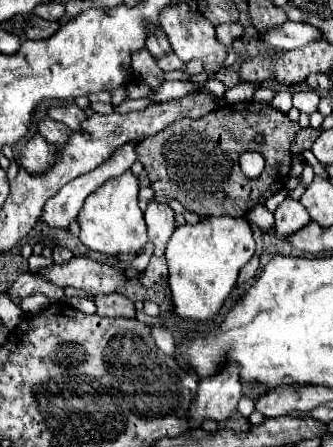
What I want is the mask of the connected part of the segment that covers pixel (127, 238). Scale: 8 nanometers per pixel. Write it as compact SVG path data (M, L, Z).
M126 171L120 177L110 179L98 191L94 191L82 205L78 213L80 223L80 241L102 255L120 255L120 253L136 253L146 245L146 223L144 213L138 207L138 177L132 171Z

